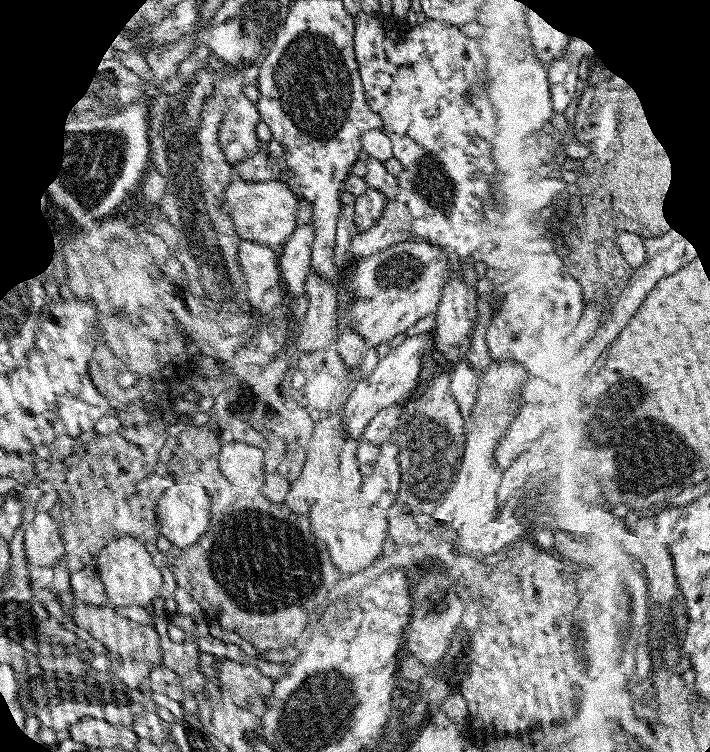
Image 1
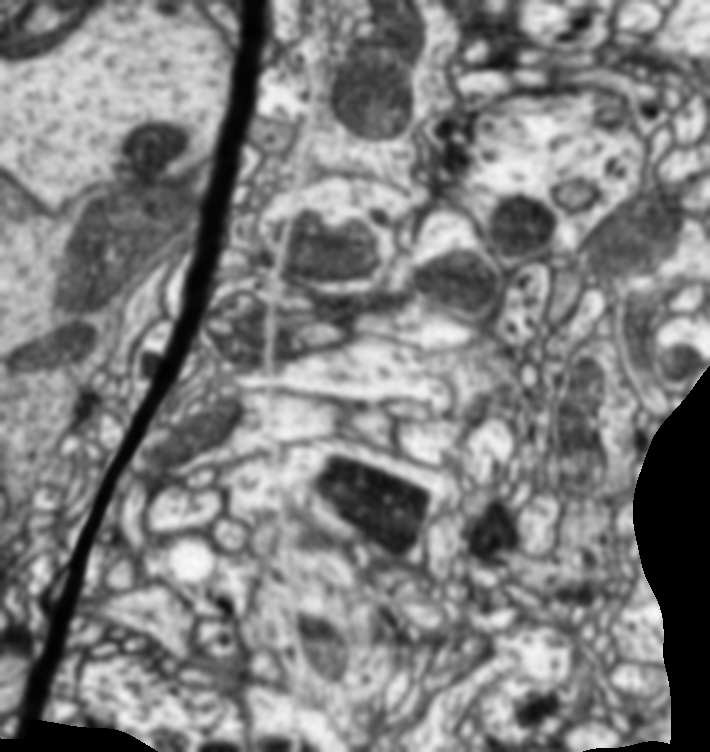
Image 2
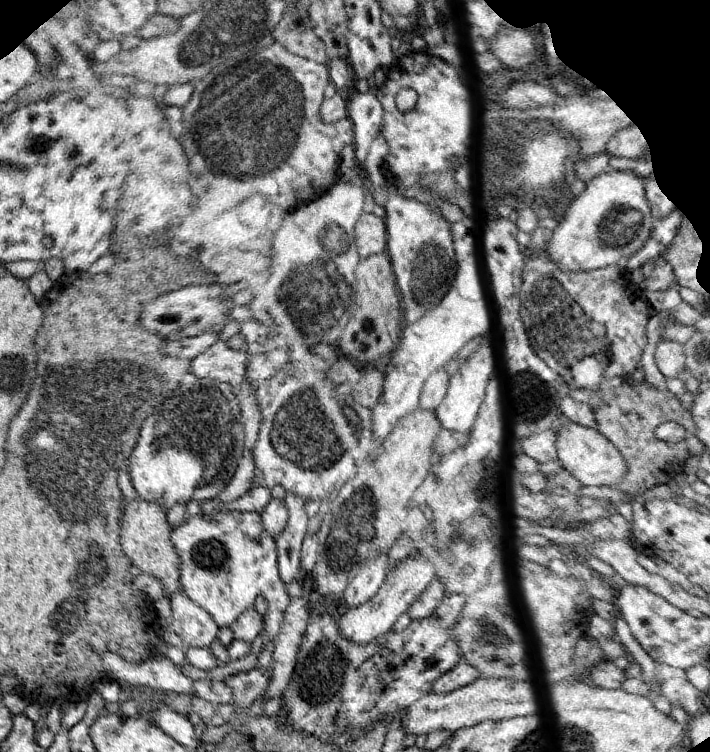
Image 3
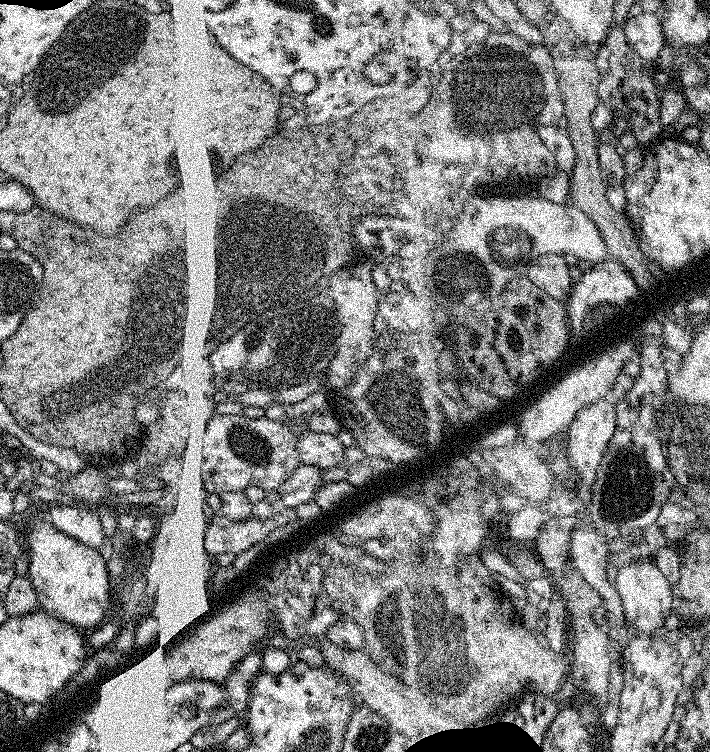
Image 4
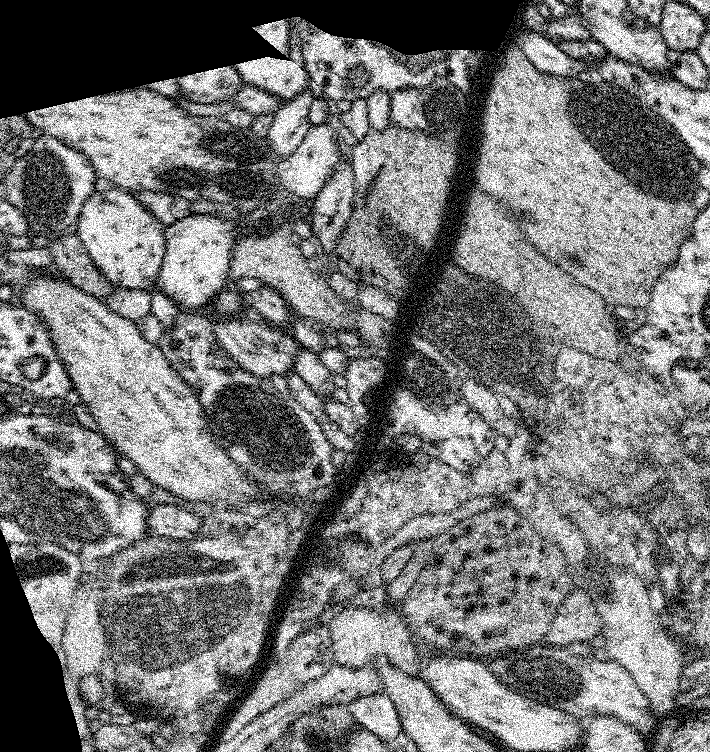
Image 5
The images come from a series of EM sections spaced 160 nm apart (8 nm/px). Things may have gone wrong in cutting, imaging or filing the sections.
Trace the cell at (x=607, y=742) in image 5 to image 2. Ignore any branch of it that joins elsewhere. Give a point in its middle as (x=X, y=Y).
(x=680, y=166)

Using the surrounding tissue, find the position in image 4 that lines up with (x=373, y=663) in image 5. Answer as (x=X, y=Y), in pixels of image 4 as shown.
(x=548, y=410)

